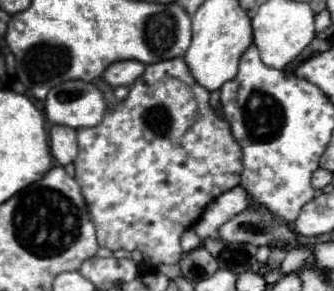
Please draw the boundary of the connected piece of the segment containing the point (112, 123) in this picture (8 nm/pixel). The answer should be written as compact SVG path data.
M172 58L172 60L164 60L164 62L158 62L158 64L150 64L150 66L146 66L144 74L142 74L142 76L140 76L140 78L132 84L132 86L130 86L130 94L128 94L128 98L126 98L124 102L116 104L116 108L114 108L112 112L106 112L104 120L102 120L98 126L94 126L94 128L80 128L80 130L78 130L78 156L74 158L74 166L76 166L76 176L74 176L74 178L76 178L76 182L80 184L82 194L84 194L84 198L86 198L86 204L88 204L88 210L90 210L90 216L92 216L92 222L94 222L94 226L96 226L98 244L100 244L100 246L104 246L104 248L110 248L110 250L120 250L120 248L124 248L124 250L128 250L128 252L132 252L132 250L140 250L140 252L144 254L144 260L148 260L148 262L150 262L150 266L158 266L158 264L174 264L174 262L178 262L178 260L180 260L180 256L182 256L180 236L186 232L186 228L190 228L190 226L192 226L192 224L200 218L200 214L206 210L206 206L208 206L214 198L218 198L218 196L220 196L220 194L224 194L226 190L232 190L234 186L238 186L238 184L240 184L240 174L242 174L242 148L240 148L240 144L232 138L228 122L224 118L218 117L214 109L212 109L210 105L210 92L200 86L196 80L192 78L192 74L190 74L190 70L188 70L188 66L186 66L184 58Z

